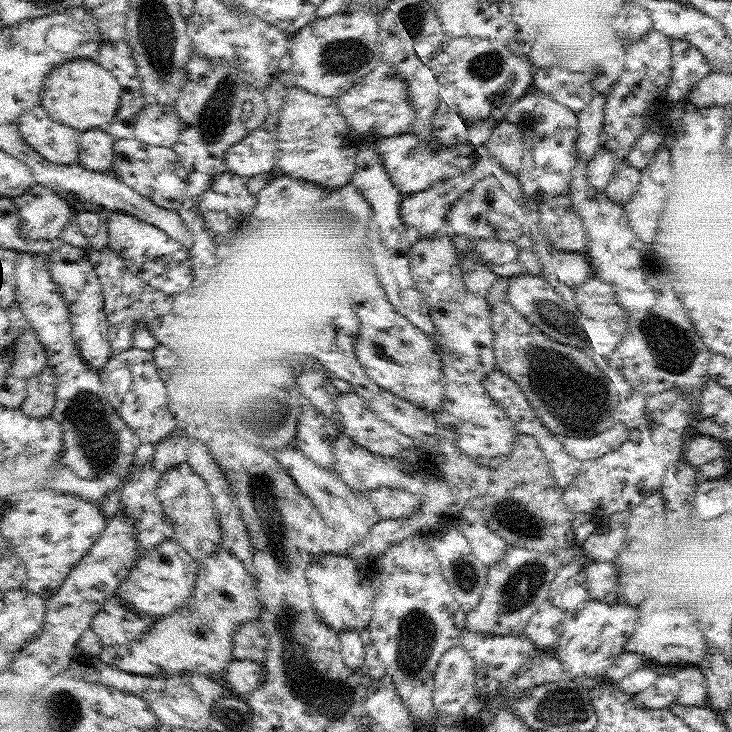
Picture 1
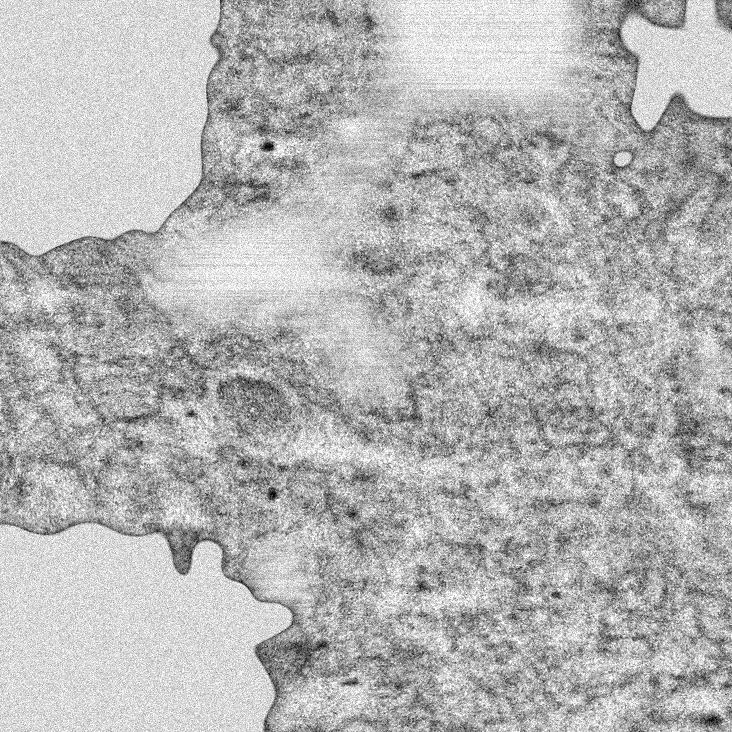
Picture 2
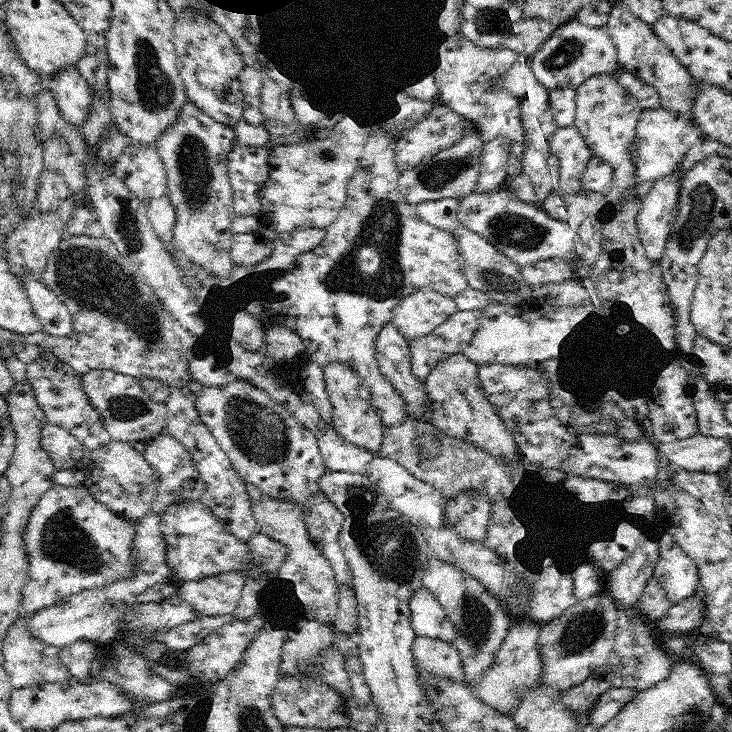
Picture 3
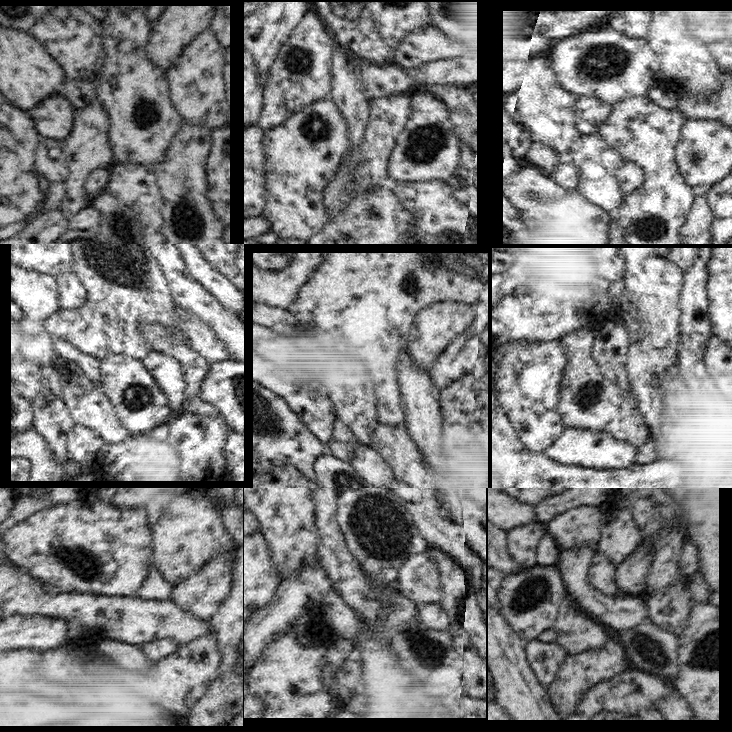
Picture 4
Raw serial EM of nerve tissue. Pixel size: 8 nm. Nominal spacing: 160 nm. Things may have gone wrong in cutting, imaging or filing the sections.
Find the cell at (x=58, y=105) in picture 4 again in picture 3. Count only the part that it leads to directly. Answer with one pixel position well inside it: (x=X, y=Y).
(x=73, y=97)

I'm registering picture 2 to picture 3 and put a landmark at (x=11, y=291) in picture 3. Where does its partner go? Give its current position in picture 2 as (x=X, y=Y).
(x=12, y=279)

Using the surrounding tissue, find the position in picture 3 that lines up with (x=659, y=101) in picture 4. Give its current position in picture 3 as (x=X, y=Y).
(x=618, y=89)

